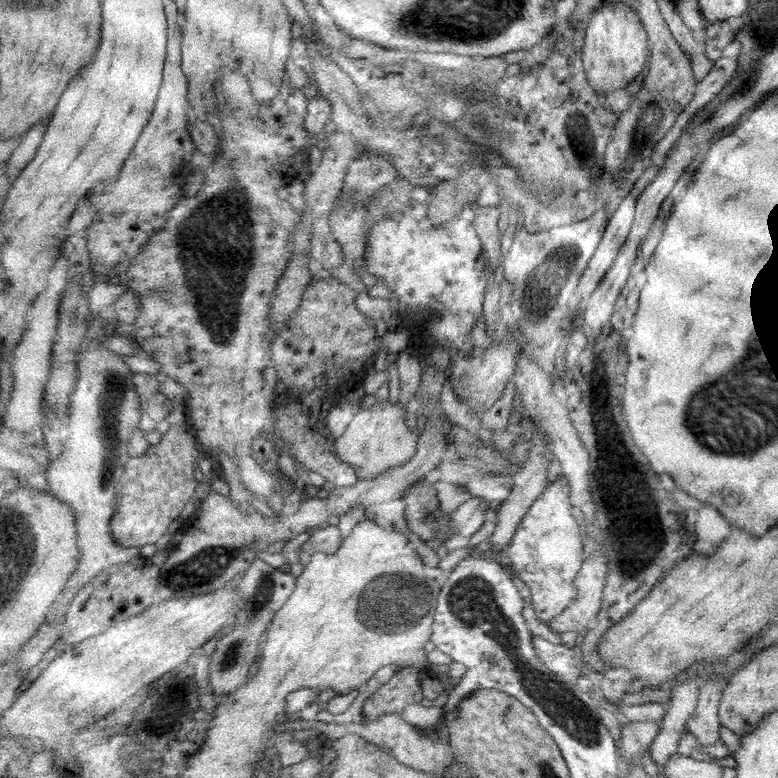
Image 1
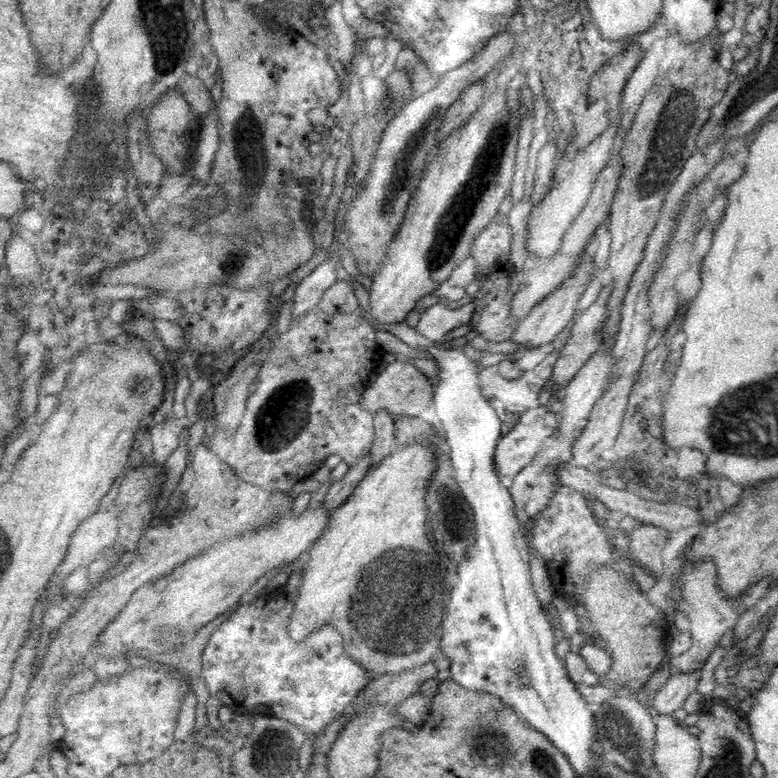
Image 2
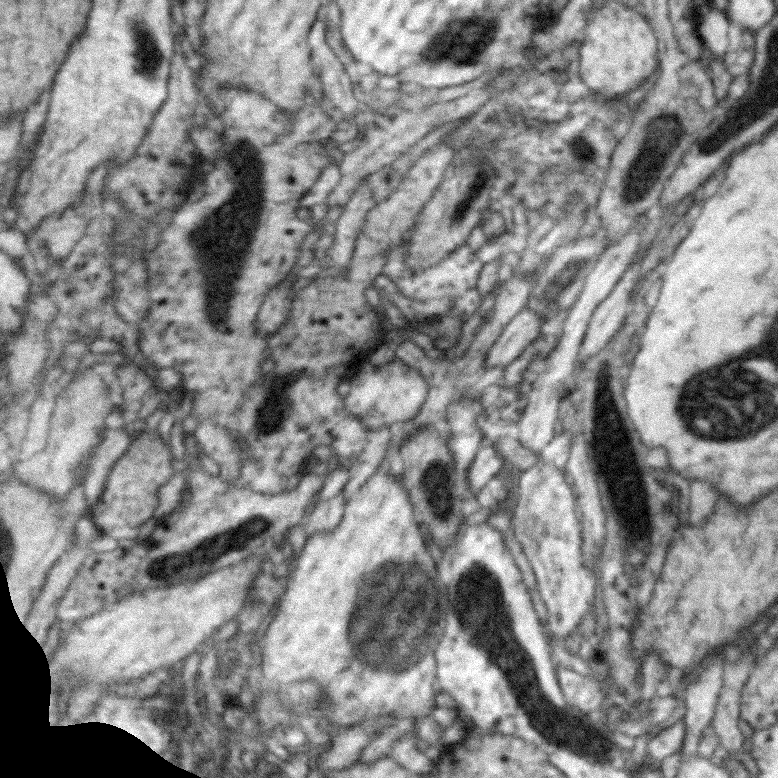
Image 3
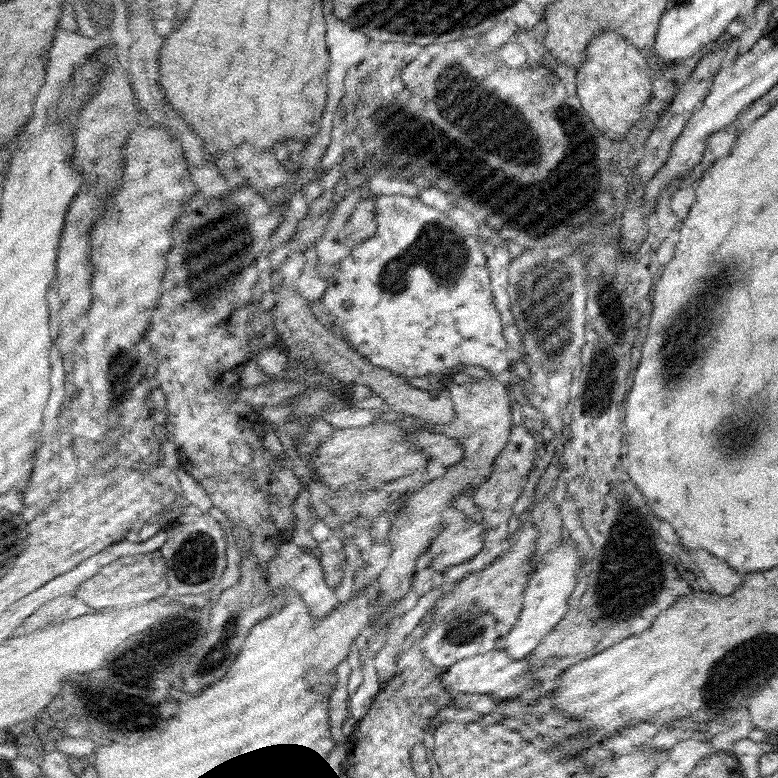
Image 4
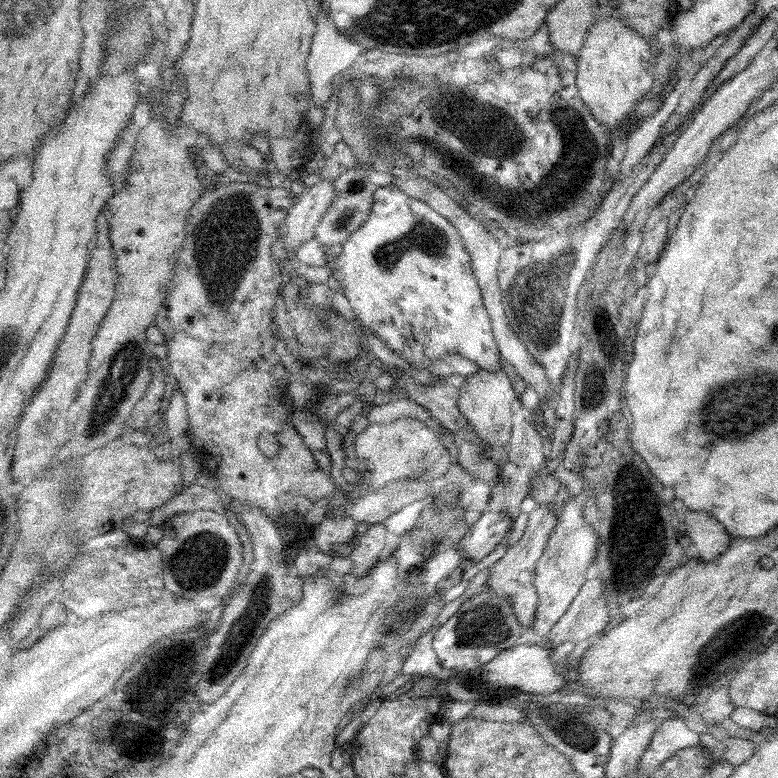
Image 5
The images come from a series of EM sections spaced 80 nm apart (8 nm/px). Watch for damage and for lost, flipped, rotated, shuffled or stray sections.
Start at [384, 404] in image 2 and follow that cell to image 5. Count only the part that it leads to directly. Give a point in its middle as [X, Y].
[408, 449]

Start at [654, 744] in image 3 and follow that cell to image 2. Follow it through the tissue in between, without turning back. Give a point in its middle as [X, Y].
[671, 698]

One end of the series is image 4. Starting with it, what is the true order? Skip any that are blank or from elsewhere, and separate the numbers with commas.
4, 5, 1, 3, 2

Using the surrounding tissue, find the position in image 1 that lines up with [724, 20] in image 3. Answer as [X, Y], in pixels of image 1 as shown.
[704, 4]

